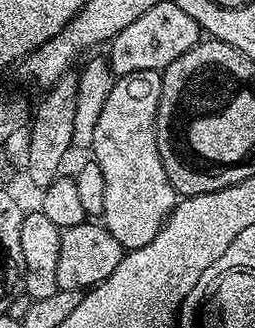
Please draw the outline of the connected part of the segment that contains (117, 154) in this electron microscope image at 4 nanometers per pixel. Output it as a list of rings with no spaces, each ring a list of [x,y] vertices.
[[[159,70],[120,75],[114,81],[95,126],[91,154],[99,168],[103,168],[103,180],[107,180],[103,225],[126,251],[151,244],[179,201],[171,180],[167,180],[157,143],[161,75]]]

